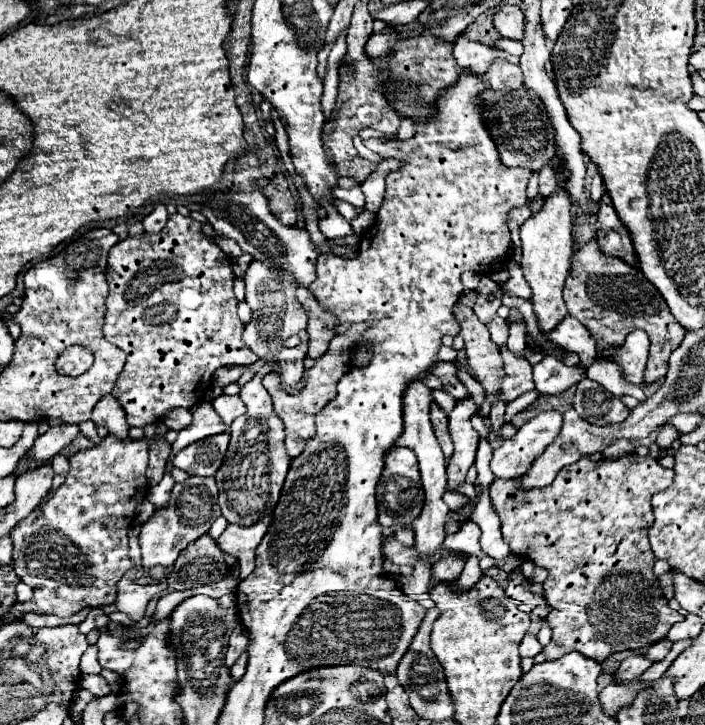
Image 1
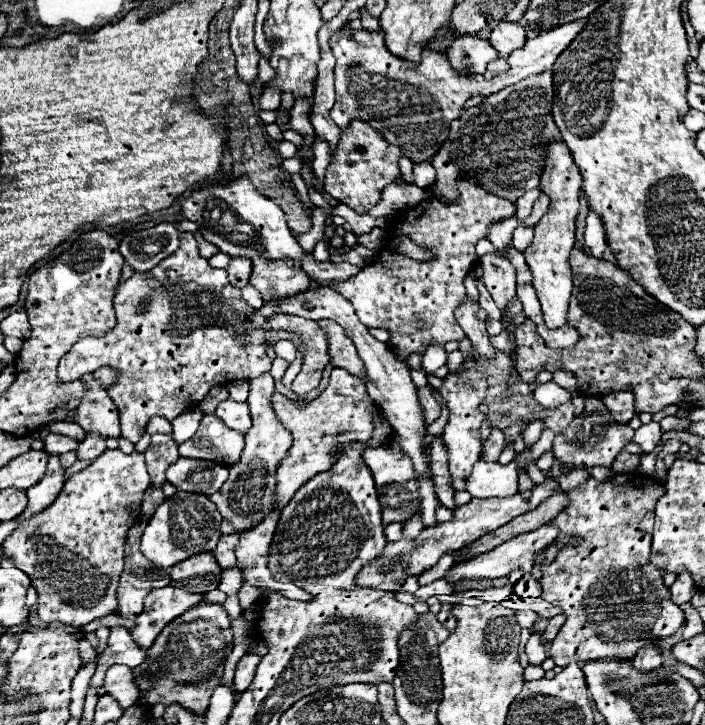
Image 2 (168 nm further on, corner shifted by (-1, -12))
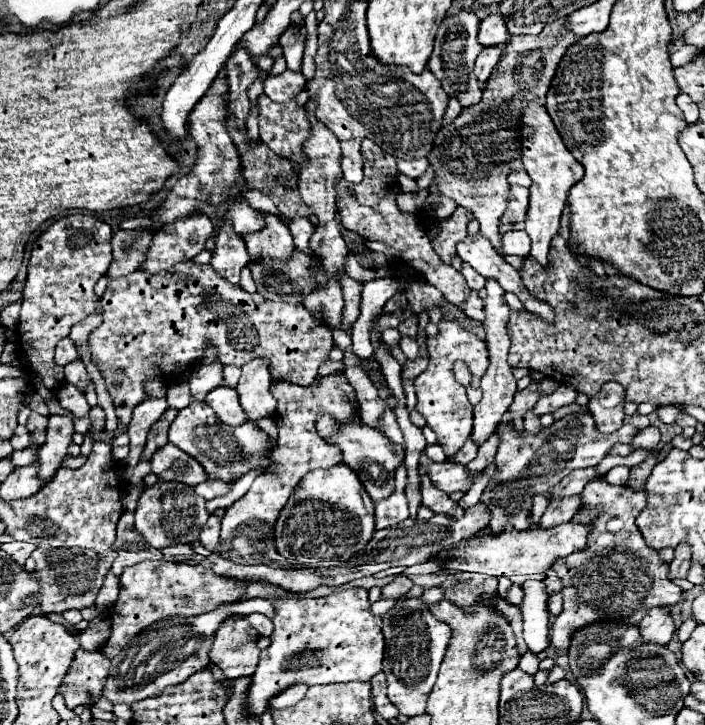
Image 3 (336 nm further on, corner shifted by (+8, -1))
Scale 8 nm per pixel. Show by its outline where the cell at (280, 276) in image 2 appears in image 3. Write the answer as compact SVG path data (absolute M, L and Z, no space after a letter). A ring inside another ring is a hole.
M266 213L266 225L258 233L248 233L244 237L250 257L270 257L276 261L286 261L294 251L292 235L284 217Z

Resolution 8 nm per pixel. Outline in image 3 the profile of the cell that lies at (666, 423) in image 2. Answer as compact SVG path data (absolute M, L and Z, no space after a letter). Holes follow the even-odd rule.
M650 425L640 430L633 437L631 444L637 448L655 449L660 441L660 430L657 427Z

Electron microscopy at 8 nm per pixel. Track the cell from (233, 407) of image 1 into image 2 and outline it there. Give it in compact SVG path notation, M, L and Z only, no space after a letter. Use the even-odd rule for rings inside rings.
M223 400L215 414L225 422L227 428L233 428L241 434L245 434L251 428L251 416L249 416L249 406L239 404L233 400Z

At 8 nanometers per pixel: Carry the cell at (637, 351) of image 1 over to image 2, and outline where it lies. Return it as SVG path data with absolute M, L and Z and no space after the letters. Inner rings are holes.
M631 390L609 392L603 396L603 402L615 416L615 422L627 424L635 416L635 396Z

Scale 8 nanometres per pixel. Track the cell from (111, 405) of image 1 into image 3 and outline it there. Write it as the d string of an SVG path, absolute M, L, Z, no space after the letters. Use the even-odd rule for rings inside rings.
M74 361L74 363L66 365L64 367L64 377L65 382L74 385L74 387L78 387L80 391L86 391L86 387L90 383L90 377L88 377L82 361Z

